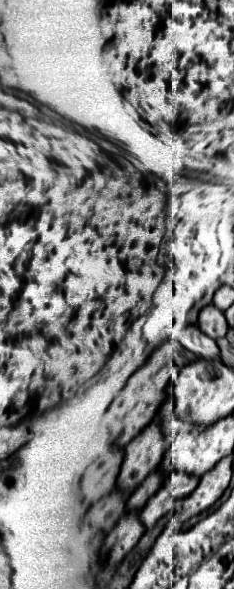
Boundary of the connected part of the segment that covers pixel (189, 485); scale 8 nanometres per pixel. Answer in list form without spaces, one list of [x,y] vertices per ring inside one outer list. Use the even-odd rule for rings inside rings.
[[[172,473],[164,487],[160,491],[166,491],[168,497],[174,497],[174,499],[180,499],[180,497],[186,497],[194,491],[194,487],[198,485],[198,479],[194,475],[184,475],[184,473]]]

